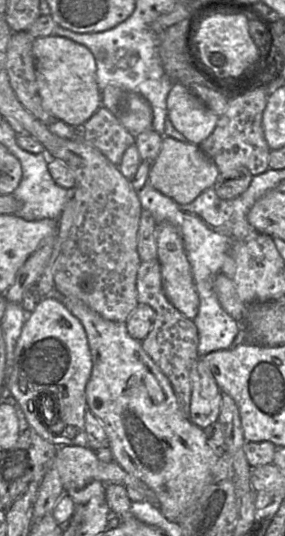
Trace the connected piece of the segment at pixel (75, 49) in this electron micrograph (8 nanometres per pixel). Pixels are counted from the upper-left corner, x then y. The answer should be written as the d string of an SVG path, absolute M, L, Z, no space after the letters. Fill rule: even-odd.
M61 36L36 38L32 52L43 108L66 124L81 128L102 106L102 92L97 84L93 54L86 46Z

